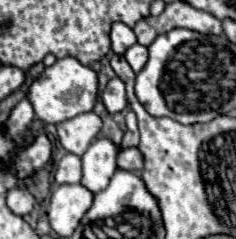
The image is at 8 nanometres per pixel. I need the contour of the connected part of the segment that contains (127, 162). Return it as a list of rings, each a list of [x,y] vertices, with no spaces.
[[[126,148],[126,150],[120,150],[118,154],[118,166],[122,170],[130,170],[130,172],[140,172],[142,166],[144,166],[144,160],[142,160],[142,154],[138,148]]]

